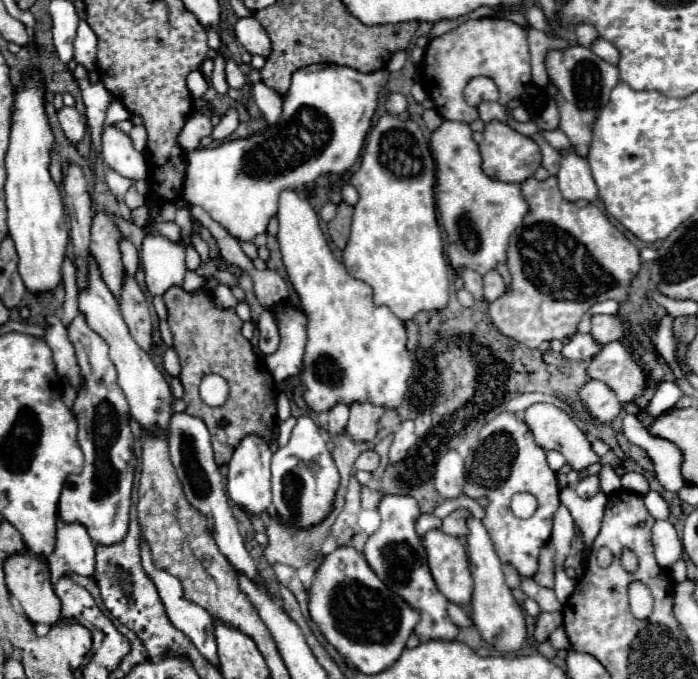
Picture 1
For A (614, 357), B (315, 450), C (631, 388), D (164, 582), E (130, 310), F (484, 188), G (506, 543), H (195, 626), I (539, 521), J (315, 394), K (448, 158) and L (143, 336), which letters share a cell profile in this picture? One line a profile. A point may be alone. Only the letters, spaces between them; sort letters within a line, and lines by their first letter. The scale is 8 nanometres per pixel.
A C
B
D H
E L
F K
G I
J

